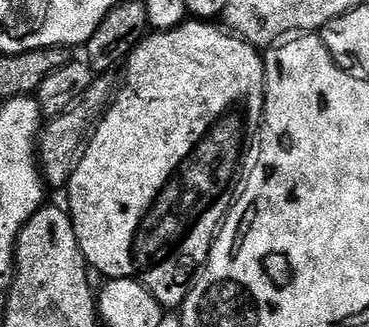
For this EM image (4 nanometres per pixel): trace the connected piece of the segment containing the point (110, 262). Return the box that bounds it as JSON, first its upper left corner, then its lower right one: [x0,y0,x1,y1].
[66,20,264,308]

